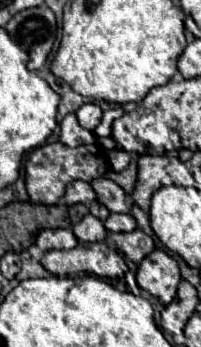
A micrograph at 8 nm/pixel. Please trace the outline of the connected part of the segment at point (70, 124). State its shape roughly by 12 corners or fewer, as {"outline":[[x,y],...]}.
{"outline":[[74,114],[60,122],[60,142],[80,146],[96,142]]}

